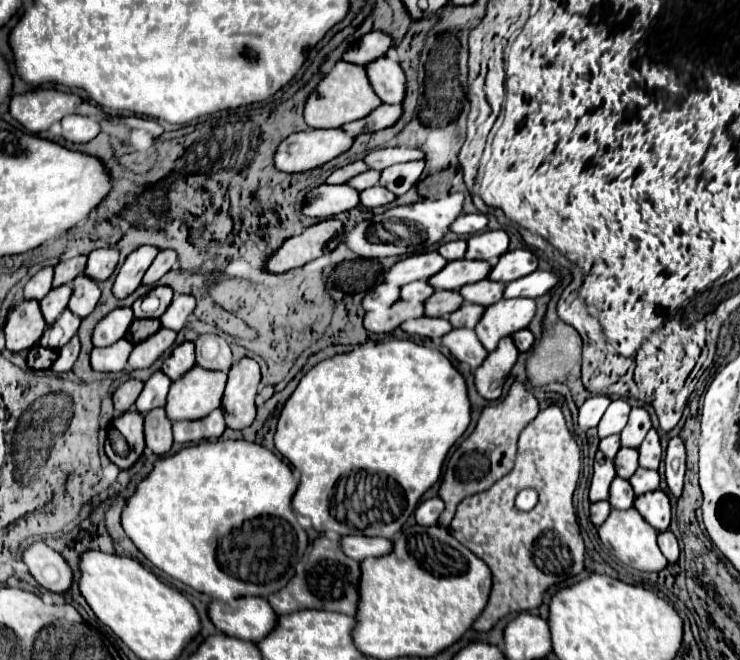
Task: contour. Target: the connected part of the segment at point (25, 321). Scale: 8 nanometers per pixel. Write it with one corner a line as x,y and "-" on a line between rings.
27,300
21,306
13,308
5,324
7,350
21,352
21,350
33,348
39,342
45,326
47,324
39,310
39,302

